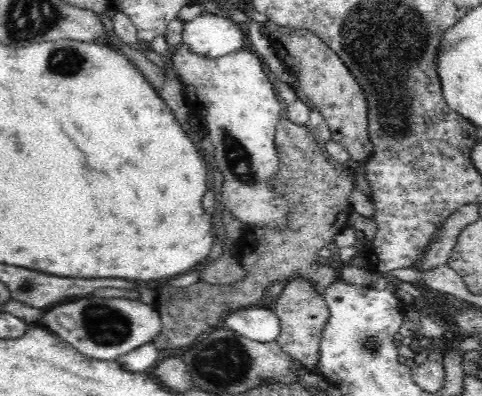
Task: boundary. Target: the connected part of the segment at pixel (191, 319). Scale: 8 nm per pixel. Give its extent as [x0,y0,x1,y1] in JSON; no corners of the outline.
[154,115,355,349]

